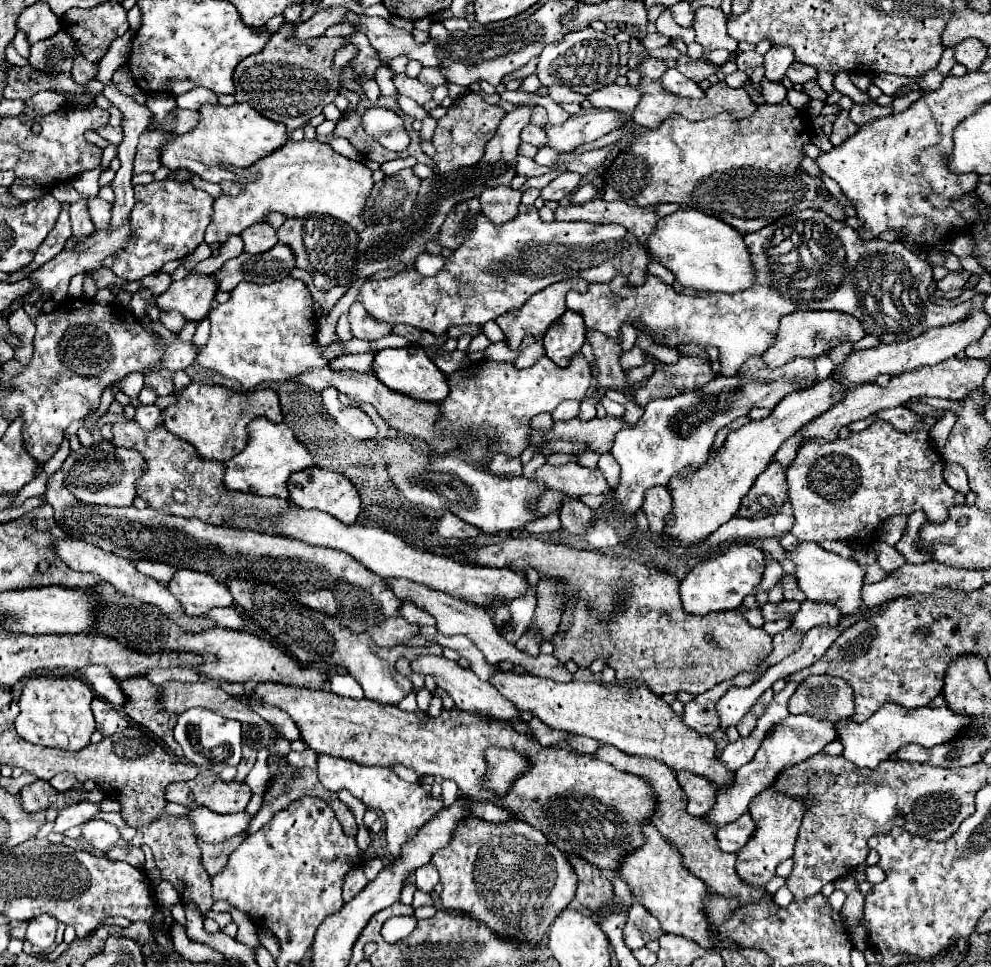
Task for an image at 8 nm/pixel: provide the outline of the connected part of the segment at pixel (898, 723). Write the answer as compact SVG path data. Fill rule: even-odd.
M885 703L873 717L869 717L865 723L853 723L851 719L837 721L837 739L843 743L843 757L849 759L855 767L869 767L875 769L881 761L889 759L891 753L895 753L901 745L917 743L923 747L935 747L939 743L951 741L955 735L961 733L961 729L969 723L969 717L953 715L949 707L919 707L909 711L903 705Z

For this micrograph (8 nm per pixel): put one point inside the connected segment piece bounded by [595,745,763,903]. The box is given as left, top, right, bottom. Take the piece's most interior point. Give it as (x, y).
(695, 839)

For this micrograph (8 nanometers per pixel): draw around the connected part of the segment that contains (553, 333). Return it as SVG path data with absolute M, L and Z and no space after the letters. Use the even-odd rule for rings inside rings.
M565 311L543 335L545 355L559 367L567 367L585 343L585 323L579 313Z

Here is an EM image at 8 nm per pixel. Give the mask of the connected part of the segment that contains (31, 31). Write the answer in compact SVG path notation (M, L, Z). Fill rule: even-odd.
M37 3L21 11L17 17L17 31L25 31L29 43L37 43L55 35L61 29L61 19L45 3Z

